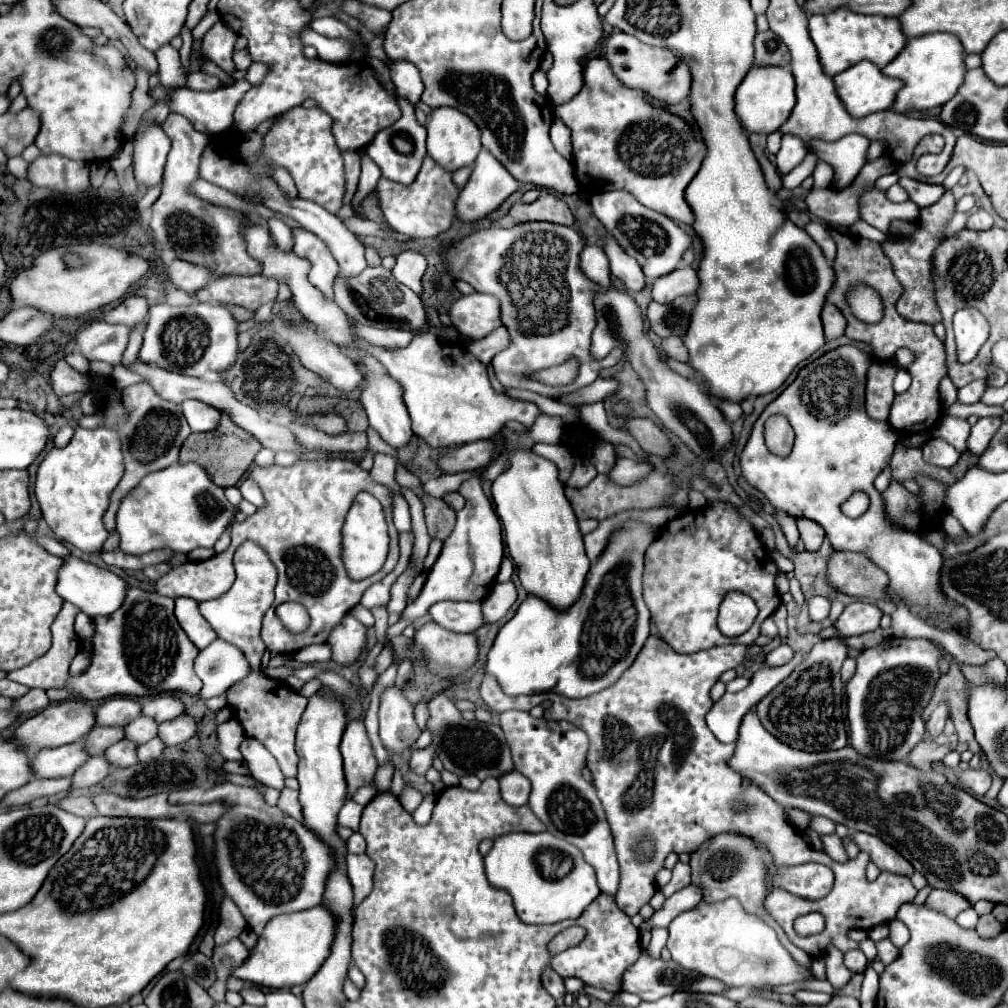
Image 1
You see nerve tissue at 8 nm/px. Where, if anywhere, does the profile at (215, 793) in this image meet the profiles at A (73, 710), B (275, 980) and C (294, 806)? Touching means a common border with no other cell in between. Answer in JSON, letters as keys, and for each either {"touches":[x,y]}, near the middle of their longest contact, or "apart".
{"A":"apart","B":{"touches":[288,912]},"C":{"touches":[290,815]}}

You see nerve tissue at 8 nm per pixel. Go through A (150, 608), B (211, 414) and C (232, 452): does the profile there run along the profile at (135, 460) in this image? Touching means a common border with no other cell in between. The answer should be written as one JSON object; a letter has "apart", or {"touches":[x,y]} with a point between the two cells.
{"A":"apart","B":{"touches":[185,418]},"C":{"touches":[182,446]}}

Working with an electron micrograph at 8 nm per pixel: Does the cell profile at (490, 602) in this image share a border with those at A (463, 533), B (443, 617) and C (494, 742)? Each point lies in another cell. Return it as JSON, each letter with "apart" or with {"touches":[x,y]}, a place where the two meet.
{"A":{"touches":[489,591]},"B":{"touches":[481,613]},"C":"apart"}

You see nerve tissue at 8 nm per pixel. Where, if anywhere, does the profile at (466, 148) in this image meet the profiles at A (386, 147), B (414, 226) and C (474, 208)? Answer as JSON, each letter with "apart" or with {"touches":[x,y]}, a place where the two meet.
{"A":{"touches":[426,140]},"B":{"touches":[439,164]},"C":{"touches":[476,158]}}

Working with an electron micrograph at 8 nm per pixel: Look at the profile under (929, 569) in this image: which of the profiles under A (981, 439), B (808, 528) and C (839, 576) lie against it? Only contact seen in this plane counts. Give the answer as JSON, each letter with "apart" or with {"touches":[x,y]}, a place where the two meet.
{"A":"apart","B":{"touches":[814,521]},"C":{"touches":[871,562]}}

